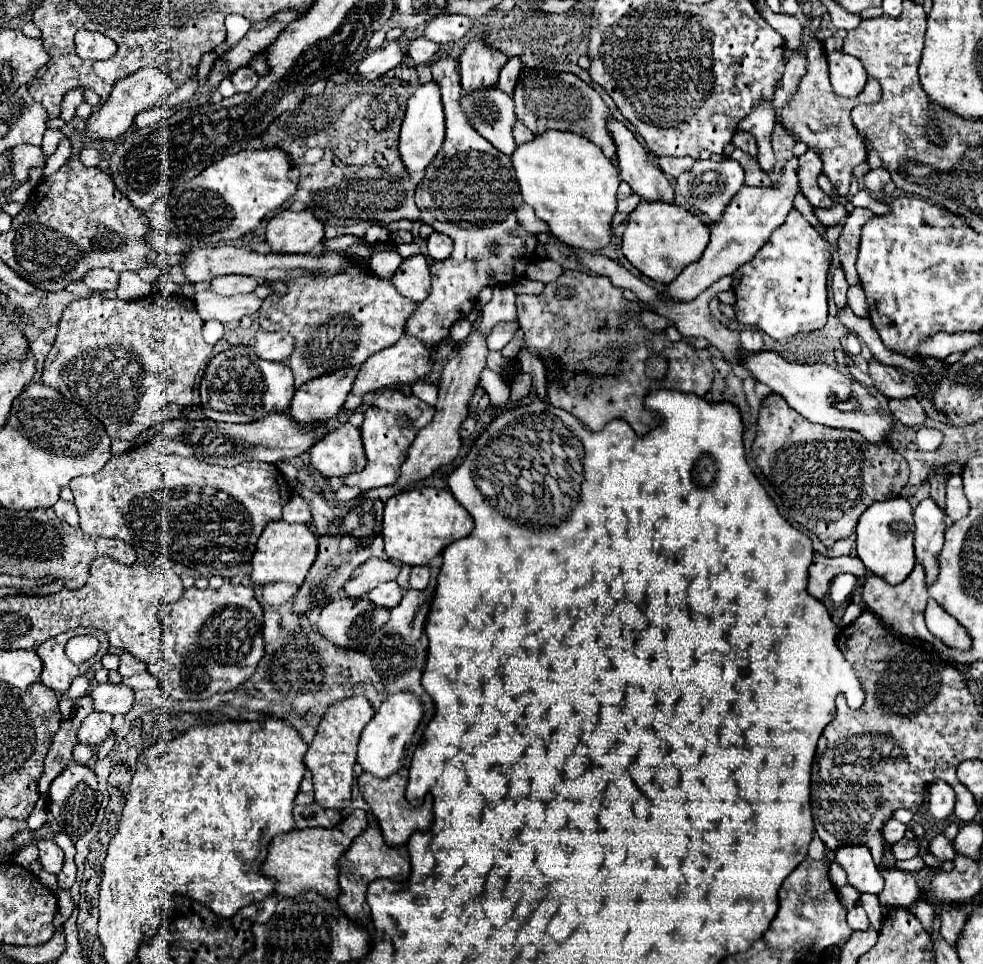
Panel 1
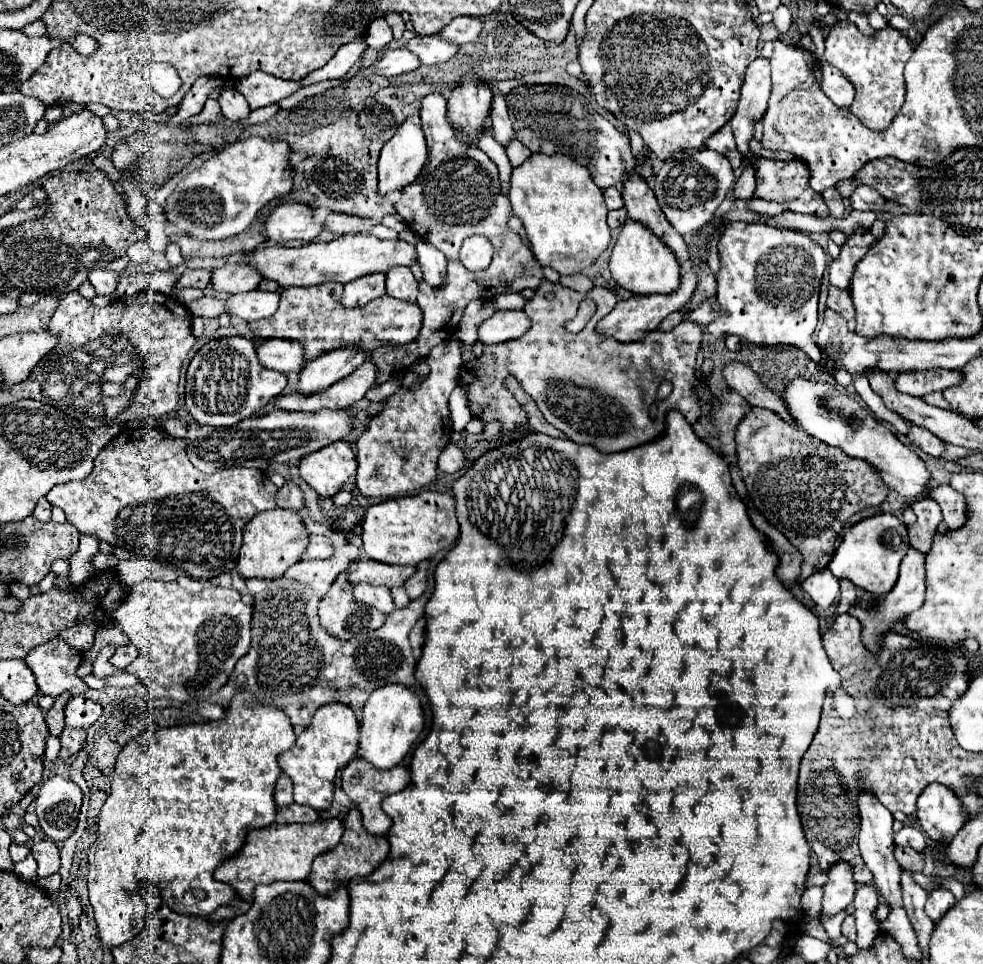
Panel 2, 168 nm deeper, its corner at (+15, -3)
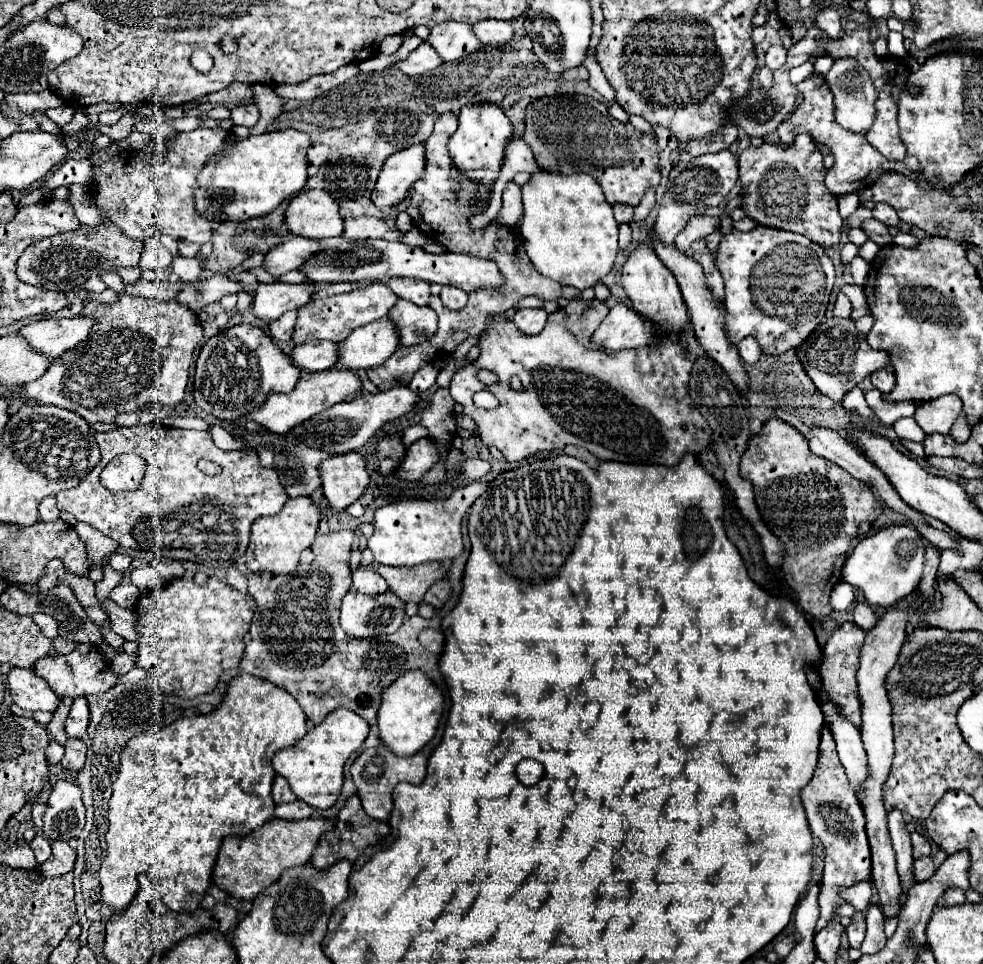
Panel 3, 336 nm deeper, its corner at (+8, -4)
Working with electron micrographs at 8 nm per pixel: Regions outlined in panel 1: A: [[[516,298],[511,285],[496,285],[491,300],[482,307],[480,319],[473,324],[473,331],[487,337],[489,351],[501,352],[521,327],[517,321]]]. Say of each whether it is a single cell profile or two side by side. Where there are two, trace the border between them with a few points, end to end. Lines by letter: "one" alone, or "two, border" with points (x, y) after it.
A: two, border (516, 321), (499, 322), (489, 332), (487, 337)

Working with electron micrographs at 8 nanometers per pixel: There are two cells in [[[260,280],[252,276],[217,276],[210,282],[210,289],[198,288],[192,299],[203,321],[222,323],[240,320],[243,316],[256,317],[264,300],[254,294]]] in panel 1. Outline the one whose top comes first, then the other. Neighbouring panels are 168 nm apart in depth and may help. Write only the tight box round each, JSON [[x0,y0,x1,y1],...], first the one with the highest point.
[[209,276,260,296],[191,288,264,323]]

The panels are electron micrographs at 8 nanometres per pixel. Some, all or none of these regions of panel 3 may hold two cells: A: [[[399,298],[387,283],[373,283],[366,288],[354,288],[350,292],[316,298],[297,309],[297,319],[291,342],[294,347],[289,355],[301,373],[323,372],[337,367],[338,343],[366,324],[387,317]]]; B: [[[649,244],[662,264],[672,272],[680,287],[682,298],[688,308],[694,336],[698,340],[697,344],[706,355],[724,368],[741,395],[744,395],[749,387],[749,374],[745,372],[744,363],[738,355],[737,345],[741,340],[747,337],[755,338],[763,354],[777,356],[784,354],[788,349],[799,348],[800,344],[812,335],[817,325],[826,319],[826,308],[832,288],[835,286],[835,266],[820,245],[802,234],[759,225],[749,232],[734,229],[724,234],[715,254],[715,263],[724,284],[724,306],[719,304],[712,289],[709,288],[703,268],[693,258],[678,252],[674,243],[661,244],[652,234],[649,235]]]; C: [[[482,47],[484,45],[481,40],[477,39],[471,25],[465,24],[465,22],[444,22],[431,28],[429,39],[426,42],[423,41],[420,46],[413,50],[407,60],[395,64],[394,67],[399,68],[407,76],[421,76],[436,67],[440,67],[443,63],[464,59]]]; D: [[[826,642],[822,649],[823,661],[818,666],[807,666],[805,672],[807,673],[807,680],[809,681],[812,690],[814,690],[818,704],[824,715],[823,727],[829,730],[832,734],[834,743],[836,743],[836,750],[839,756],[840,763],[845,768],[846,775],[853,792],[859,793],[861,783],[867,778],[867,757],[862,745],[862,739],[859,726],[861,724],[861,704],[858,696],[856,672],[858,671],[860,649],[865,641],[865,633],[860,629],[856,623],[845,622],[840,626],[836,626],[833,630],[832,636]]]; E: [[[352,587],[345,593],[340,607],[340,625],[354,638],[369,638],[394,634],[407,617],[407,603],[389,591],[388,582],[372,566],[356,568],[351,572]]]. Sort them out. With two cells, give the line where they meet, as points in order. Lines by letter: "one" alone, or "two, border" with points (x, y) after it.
A: two, border (337, 343), (329, 339), (311, 339), (294, 345)
B: two, border (724, 306), (724, 330), (727, 338), (736, 345)
C: two, border (427, 40), (435, 51), (444, 62)
D: two, border (818, 666), (823, 688), (838, 705), (840, 712), (858, 727)
E: two, border (351, 589), (353, 588), (356, 591), (369, 595), (378, 595), (386, 590), (388, 591)

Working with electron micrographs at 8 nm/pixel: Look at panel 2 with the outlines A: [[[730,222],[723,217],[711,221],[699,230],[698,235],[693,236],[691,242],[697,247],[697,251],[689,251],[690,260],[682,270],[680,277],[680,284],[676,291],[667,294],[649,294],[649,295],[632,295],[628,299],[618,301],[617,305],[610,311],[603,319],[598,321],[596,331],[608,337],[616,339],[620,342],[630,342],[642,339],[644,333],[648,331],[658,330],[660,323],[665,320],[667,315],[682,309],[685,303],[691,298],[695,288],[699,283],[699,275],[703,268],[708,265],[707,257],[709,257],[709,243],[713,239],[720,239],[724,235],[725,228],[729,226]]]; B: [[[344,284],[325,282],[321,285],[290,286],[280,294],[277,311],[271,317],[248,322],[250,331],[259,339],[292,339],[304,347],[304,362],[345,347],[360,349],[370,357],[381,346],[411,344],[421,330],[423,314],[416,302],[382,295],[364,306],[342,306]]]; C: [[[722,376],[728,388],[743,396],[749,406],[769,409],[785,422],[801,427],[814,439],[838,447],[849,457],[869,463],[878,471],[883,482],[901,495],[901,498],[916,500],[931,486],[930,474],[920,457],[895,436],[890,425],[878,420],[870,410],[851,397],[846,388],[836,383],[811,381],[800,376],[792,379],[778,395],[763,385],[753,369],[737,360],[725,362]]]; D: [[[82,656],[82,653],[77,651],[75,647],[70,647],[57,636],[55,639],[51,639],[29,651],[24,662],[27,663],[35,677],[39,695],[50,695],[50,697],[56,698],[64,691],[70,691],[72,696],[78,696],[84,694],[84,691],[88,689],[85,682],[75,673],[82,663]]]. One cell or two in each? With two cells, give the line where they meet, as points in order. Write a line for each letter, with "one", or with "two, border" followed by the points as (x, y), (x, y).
A: one
B: one
C: two, border (779, 395), (780, 400), (795, 423)
D: one

